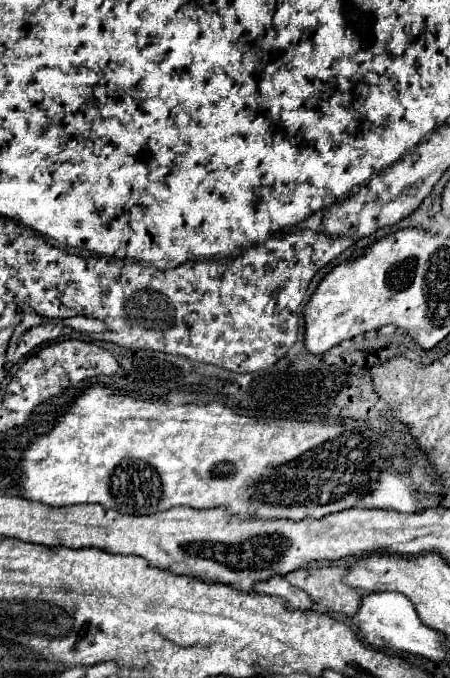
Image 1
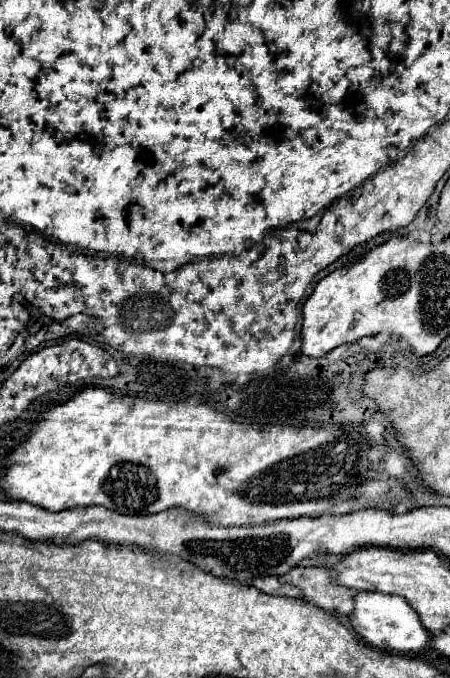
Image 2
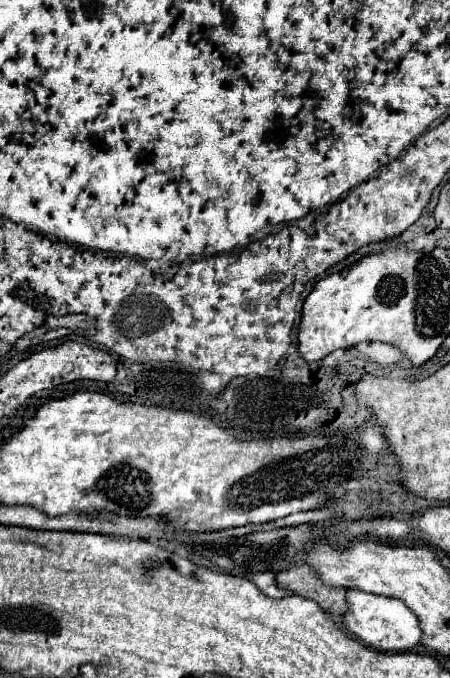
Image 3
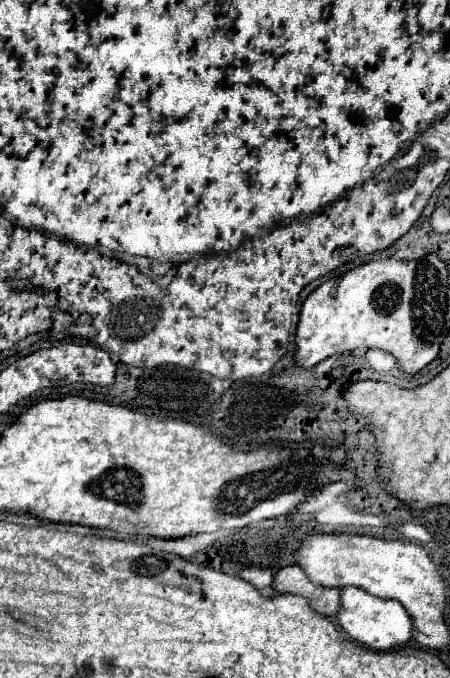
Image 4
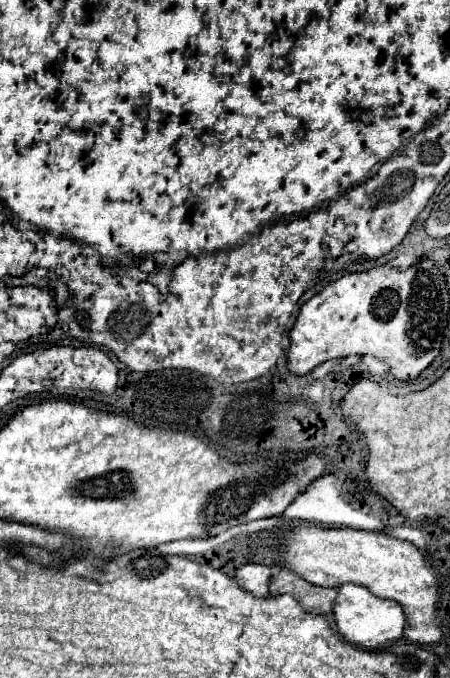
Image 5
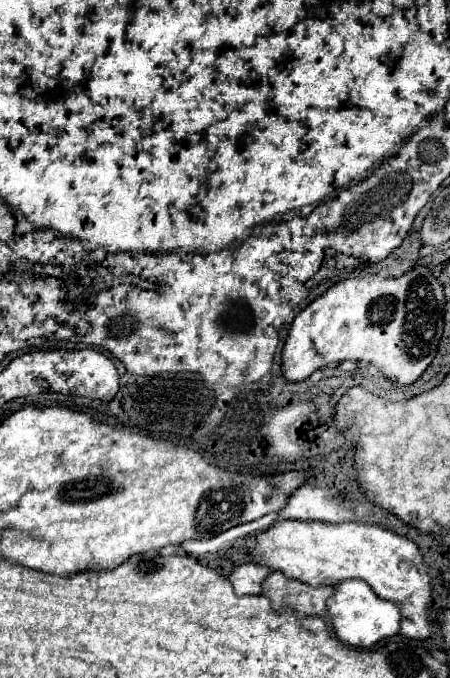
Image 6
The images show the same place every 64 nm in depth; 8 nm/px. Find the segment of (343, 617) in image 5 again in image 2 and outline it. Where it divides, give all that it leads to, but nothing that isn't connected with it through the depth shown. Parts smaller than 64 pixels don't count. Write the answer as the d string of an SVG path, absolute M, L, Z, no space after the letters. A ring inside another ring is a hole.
M356 592L354 594L354 610L350 614L350 624L362 640L384 652L420 652L430 648L430 636L424 630L418 614L402 596L394 594L378 594L378 592Z

